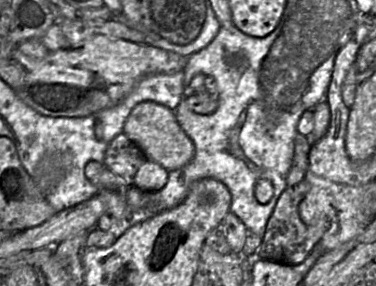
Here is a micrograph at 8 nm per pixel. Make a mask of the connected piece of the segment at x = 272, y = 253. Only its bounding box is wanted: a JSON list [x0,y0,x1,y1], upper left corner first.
[256,178,326,265]

